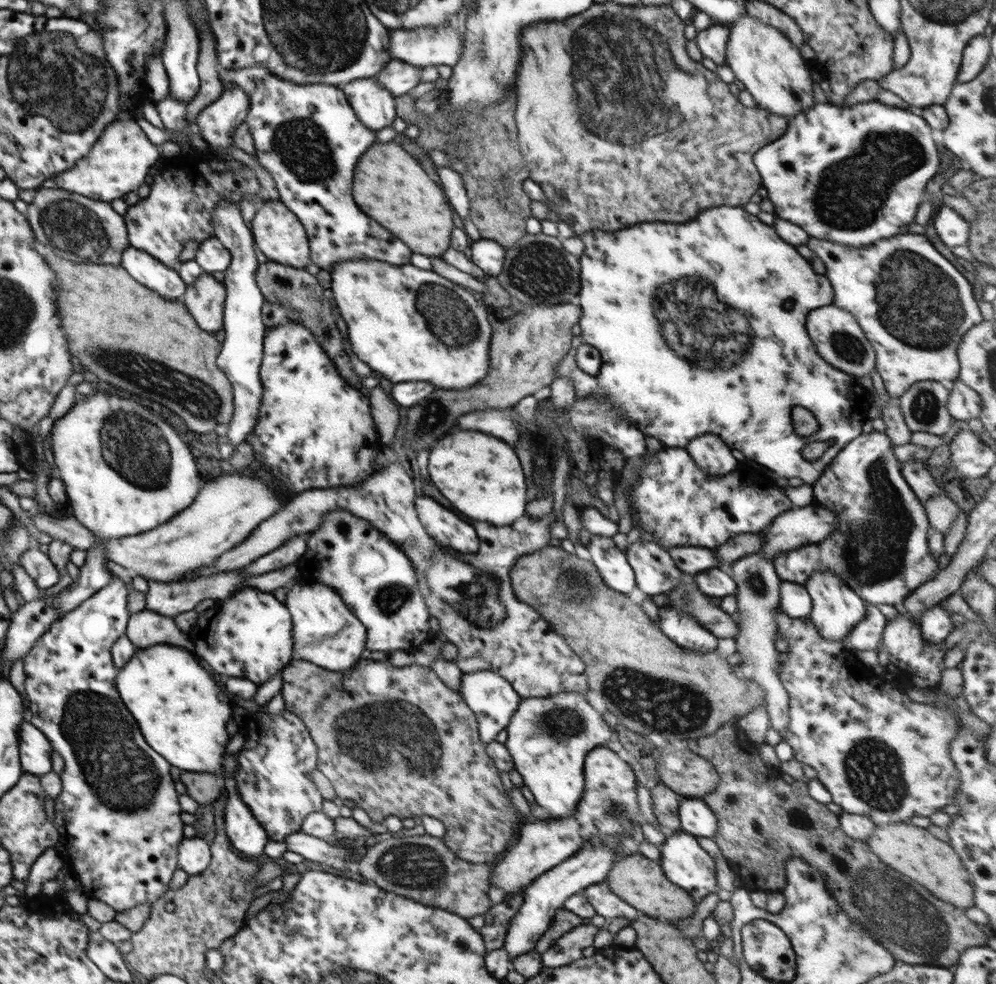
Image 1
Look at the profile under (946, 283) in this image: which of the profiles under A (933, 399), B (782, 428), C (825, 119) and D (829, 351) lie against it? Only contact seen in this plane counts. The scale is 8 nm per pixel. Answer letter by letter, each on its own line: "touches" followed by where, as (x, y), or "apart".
A: touches (919, 381)
B: touches (831, 287)
C: touches (856, 246)
D: touches (861, 329)

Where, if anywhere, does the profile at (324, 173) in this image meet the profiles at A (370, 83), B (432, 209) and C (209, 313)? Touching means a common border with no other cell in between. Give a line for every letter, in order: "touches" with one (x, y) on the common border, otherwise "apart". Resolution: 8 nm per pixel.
A: touches (355, 112)
B: touches (369, 215)
C: apart

